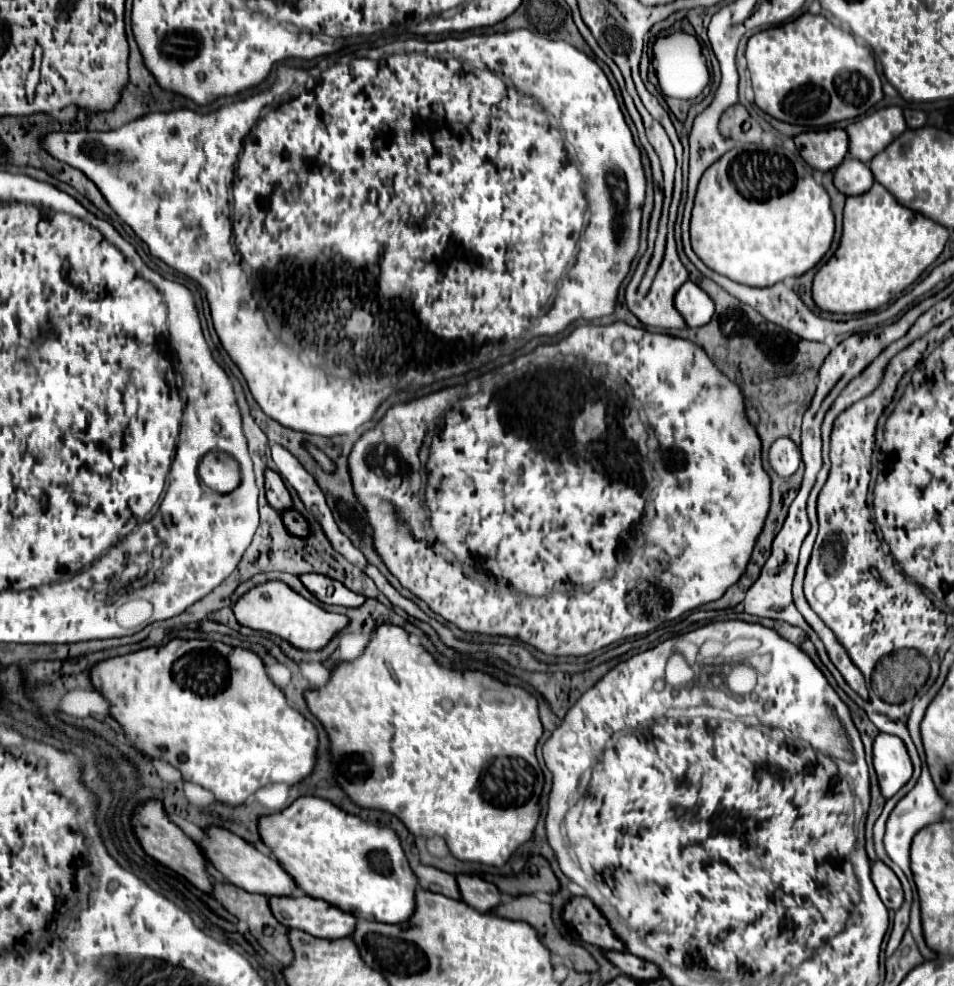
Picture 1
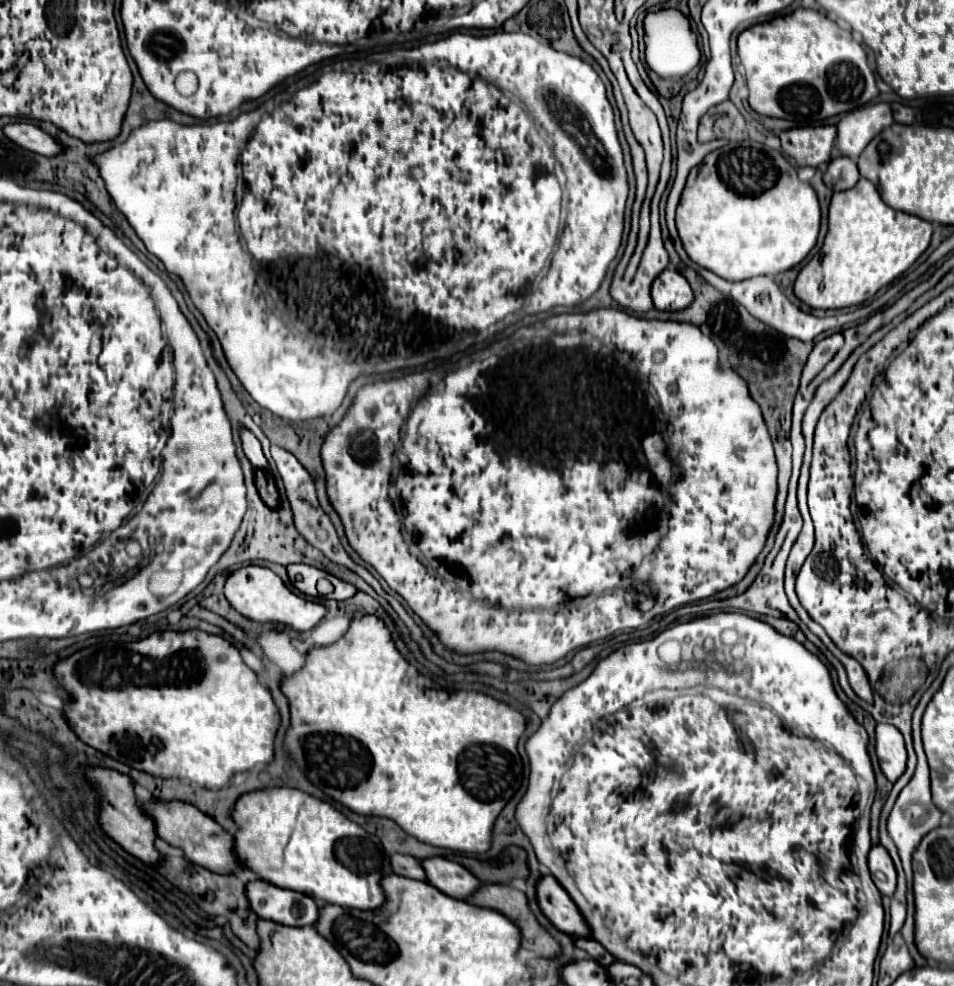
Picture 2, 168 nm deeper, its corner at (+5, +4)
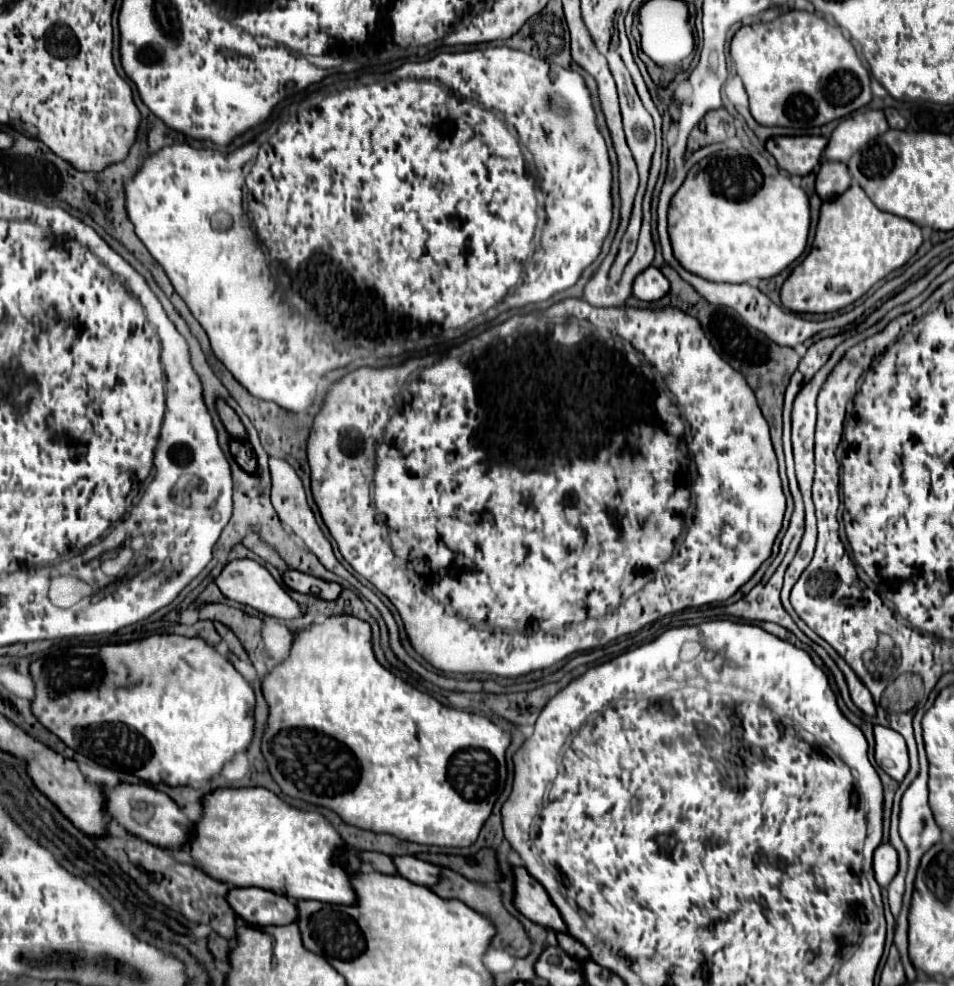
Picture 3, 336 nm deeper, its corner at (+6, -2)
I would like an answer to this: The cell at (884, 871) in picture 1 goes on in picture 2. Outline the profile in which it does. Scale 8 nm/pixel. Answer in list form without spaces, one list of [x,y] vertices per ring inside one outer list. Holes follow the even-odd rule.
[[[874,845],[868,853],[868,867],[878,891],[886,897],[892,897],[896,891],[896,869],[882,845]]]

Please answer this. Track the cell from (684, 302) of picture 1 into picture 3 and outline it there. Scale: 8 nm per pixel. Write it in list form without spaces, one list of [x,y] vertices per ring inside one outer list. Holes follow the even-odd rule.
[[[647,267],[633,281],[633,295],[641,301],[655,301],[669,291],[669,281],[657,267]]]

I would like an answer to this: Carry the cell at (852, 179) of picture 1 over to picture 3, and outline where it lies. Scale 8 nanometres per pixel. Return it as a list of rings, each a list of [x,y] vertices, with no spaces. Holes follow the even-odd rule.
[[[821,161],[821,175],[817,171],[815,191],[817,195],[825,199],[833,199],[841,193],[845,193],[851,185],[851,175],[845,163],[833,163],[833,161]]]

